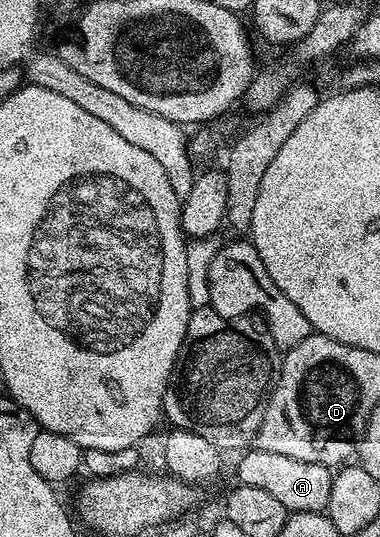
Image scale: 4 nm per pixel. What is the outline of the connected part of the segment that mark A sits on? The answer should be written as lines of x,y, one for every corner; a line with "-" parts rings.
253,446
244,453
245,456
237,464
237,480
247,486
255,486
255,490
267,490
290,514
294,512
325,512
329,507
331,498
331,486
333,485
334,473
324,464
315,462
299,462
295,458
287,458
287,454
271,454
271,450

